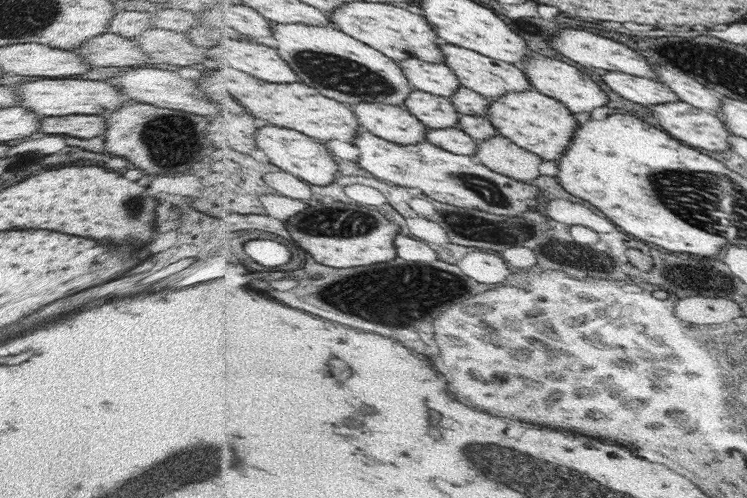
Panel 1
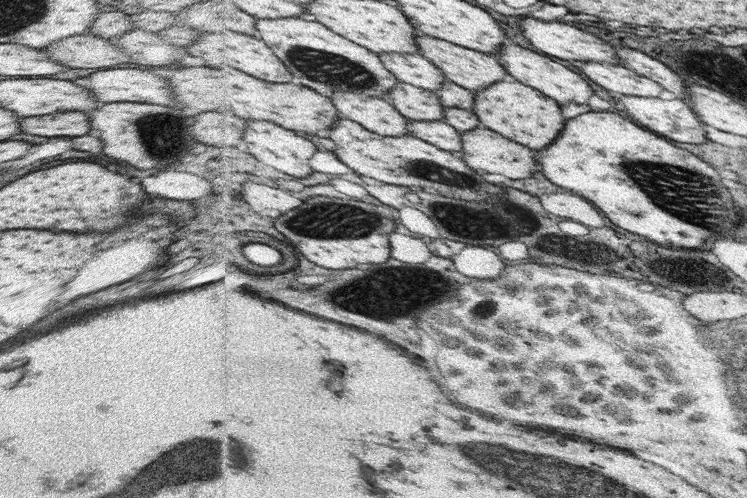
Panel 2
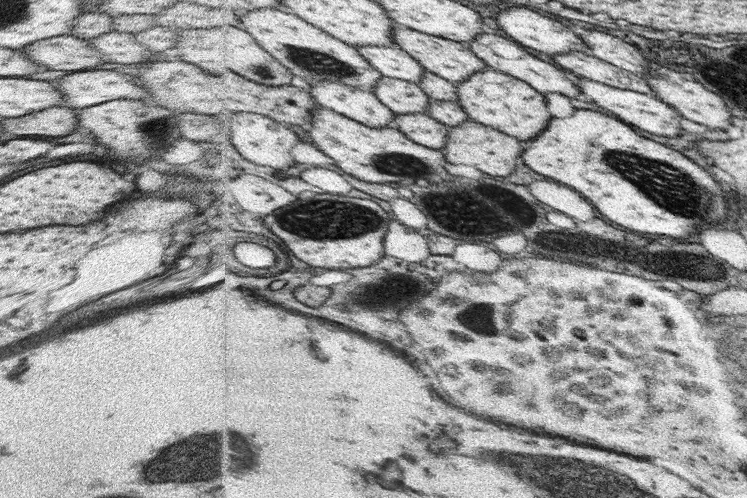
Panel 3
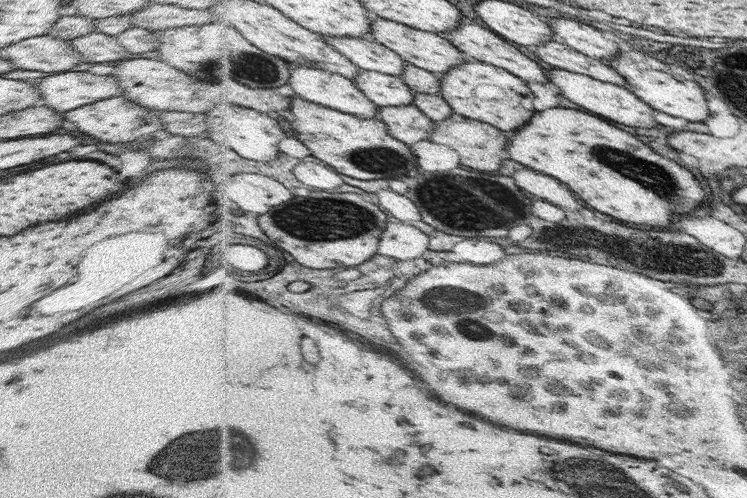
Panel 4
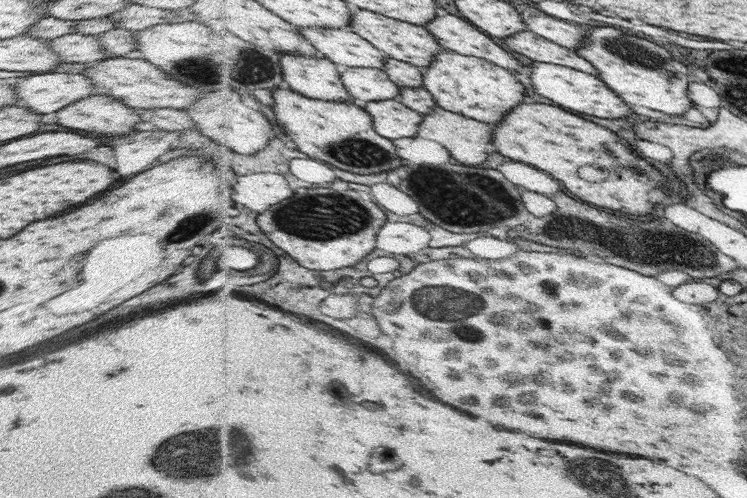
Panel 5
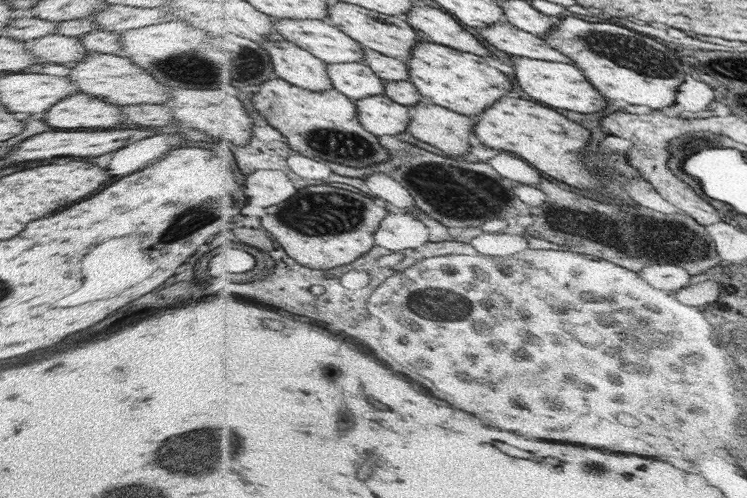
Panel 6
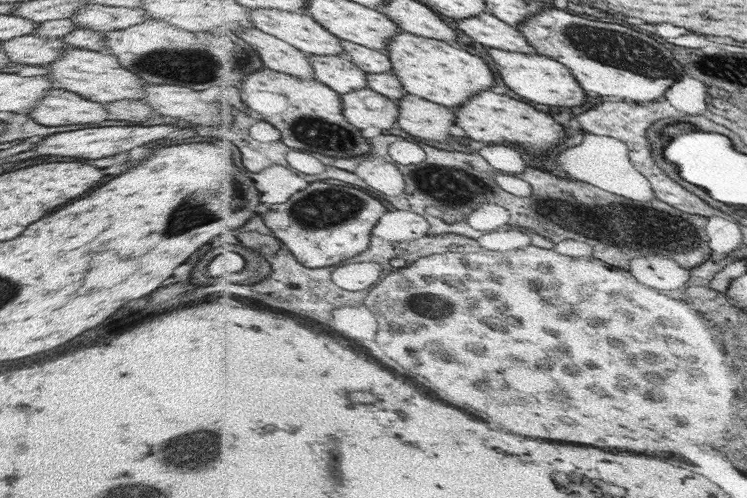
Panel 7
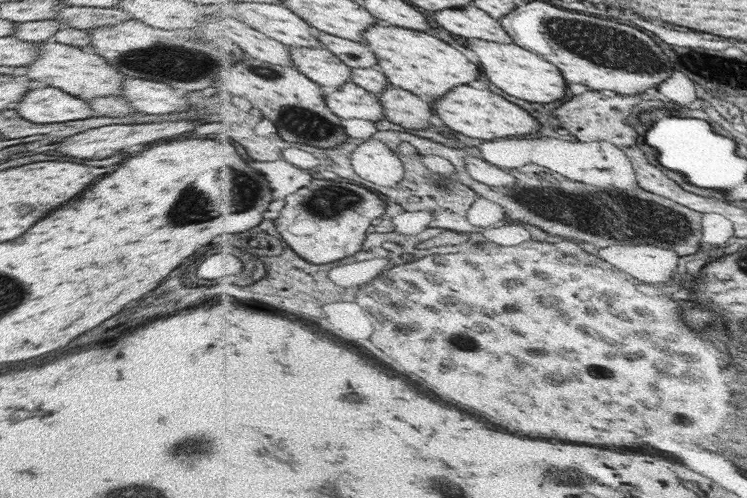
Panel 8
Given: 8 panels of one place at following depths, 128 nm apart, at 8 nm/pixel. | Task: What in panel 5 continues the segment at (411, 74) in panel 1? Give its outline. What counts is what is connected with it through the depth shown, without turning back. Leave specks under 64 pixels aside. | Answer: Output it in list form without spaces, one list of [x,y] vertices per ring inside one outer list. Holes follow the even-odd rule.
[[[300,28],[301,33],[323,54],[342,68],[385,68],[387,54],[372,41],[350,28]]]

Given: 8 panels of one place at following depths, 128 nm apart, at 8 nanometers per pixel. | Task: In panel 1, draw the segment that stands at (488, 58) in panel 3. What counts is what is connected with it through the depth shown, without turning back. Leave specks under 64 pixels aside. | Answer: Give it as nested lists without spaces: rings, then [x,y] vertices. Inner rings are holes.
[[[537,53],[530,54],[523,64],[522,71],[526,73],[532,88],[546,96],[562,101],[573,113],[590,113],[594,108],[604,106],[608,102],[608,96],[600,90],[600,86],[593,79],[590,80],[578,68],[564,64],[555,57],[549,58]]]

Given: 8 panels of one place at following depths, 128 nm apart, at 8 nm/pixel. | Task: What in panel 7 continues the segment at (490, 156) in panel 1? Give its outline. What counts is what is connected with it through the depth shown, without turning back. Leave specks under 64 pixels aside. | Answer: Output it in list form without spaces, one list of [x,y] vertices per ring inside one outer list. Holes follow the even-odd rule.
[[[408,93],[398,100],[401,115],[398,126],[418,140],[446,142],[457,124],[457,114],[450,107]]]

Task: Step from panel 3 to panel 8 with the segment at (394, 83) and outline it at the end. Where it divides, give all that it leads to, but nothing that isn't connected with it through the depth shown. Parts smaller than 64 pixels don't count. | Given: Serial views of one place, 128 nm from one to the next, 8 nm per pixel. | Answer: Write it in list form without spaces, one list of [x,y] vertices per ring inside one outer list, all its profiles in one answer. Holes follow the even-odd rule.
[[[291,47],[295,66],[324,88],[338,88],[353,81],[353,70],[334,52],[324,47]]]

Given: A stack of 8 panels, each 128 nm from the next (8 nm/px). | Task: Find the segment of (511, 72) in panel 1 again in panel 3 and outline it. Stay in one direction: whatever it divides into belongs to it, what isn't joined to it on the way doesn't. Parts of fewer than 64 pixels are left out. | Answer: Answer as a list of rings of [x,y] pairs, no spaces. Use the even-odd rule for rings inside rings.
[[[400,25],[396,26],[393,32],[393,39],[396,42],[396,46],[402,47],[406,52],[415,56],[416,60],[419,60],[428,71],[439,74],[457,84],[468,80],[471,74],[488,69],[487,64],[480,60],[480,57],[476,56],[466,44],[455,40],[429,35],[428,33]]]

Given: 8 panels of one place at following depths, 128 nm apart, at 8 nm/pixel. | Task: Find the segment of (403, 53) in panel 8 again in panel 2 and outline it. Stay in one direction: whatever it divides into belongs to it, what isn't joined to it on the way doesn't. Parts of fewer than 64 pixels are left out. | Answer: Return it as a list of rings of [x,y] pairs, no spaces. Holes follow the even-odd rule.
[[[516,80],[500,81],[474,91],[472,111],[479,117],[482,126],[534,151],[546,149],[554,143],[567,120],[558,101]]]

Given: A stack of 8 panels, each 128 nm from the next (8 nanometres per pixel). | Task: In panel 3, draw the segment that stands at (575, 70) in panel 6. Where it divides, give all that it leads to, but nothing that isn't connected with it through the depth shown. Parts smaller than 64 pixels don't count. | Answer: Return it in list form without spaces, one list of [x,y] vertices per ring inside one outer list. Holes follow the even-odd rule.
[[[578,77],[577,79],[579,80],[579,89],[582,94],[590,96],[592,102],[595,102],[600,108],[604,108],[606,112],[614,114],[616,118],[624,121],[624,124],[629,124],[632,127],[636,126],[640,130],[645,130],[658,136],[676,138],[679,134],[682,134],[680,113],[675,108],[672,108],[670,104],[666,104],[653,94],[641,93],[632,89],[624,90],[584,77]]]

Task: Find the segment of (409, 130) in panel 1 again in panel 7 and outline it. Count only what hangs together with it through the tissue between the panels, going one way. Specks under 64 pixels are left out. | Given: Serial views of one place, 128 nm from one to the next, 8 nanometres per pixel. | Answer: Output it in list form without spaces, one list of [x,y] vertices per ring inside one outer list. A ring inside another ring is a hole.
[[[256,27],[240,31],[238,35],[255,45],[266,66],[278,72],[292,73],[304,80],[317,79],[311,55],[296,48],[296,45]]]

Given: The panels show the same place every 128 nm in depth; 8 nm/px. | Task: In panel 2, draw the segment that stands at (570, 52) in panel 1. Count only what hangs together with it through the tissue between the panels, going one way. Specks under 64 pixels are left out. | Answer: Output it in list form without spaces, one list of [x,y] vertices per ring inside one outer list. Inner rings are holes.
[[[526,16],[518,24],[522,34],[530,41],[530,44],[544,55],[556,56],[556,58],[571,62],[576,60],[592,61],[623,66],[619,62],[619,58],[615,56],[615,46],[610,44],[608,40],[592,33],[584,32],[584,30],[568,26],[568,24],[560,24],[560,22],[542,22],[542,20],[536,20],[531,16]]]

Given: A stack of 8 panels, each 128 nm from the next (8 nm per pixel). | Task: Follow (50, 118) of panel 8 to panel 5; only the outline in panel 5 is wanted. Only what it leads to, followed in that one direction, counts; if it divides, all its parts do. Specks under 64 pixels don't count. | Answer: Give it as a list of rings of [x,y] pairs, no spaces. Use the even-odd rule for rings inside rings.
[[[100,93],[64,106],[56,114],[58,124],[100,136],[126,136],[138,122],[138,130],[142,130],[140,112],[134,112],[134,108],[124,106],[121,100],[112,96],[100,96]]]

